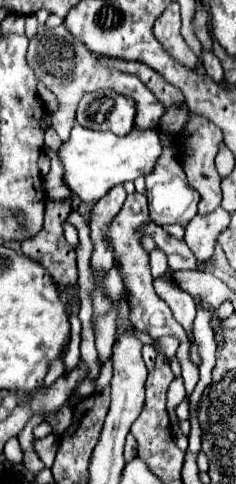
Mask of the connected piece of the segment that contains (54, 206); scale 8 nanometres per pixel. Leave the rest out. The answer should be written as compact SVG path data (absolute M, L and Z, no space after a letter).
M47 199L45 203L45 223L43 223L43 229L31 237L31 239L25 239L21 243L21 251L31 257L33 261L41 263L53 277L53 281L59 285L59 291L61 291L61 297L65 297L65 287L67 285L75 285L77 283L77 263L75 263L75 249L65 241L63 237L63 227L61 223L67 219L67 215L71 213L71 201L69 199L61 199L61 201L51 201Z

